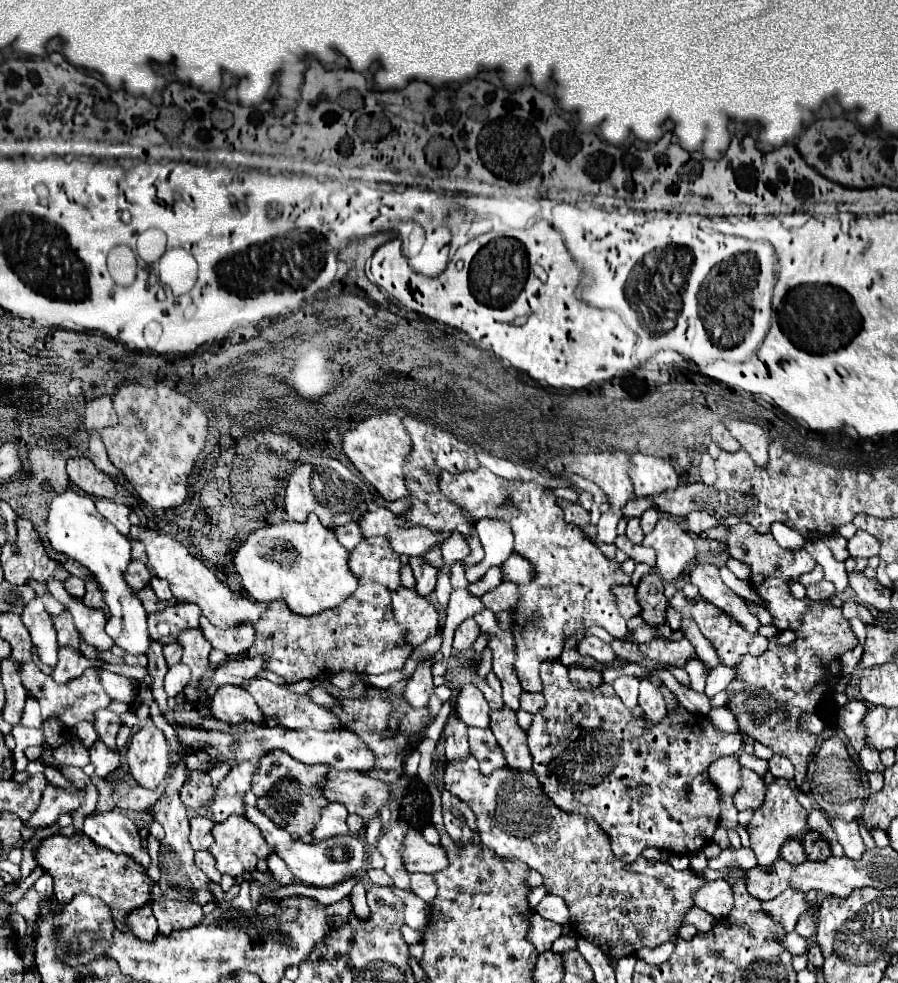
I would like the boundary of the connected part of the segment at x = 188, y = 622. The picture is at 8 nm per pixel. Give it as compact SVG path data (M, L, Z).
M178 602L170 608L164 608L162 612L148 614L148 632L150 638L164 644L176 642L182 630L198 628L200 608L192 602Z

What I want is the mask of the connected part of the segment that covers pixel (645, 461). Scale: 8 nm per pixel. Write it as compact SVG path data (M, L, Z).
M632 454L630 462L632 468L628 476L634 484L634 494L638 498L674 490L678 486L678 474L670 462L656 456L644 456L644 454Z

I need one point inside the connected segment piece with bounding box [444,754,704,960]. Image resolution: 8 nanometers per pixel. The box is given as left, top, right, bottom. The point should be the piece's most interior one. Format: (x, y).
(621, 909)

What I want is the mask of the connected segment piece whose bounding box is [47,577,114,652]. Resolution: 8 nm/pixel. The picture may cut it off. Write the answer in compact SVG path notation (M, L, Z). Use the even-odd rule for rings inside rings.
M50 577L47 581L49 592L66 606L66 610L74 616L74 626L80 630L80 634L84 636L84 640L92 646L96 646L100 652L102 650L110 650L112 648L112 638L108 638L108 634L104 632L106 626L106 616L102 610L92 610L86 608L82 598L74 598L70 596L62 584Z

